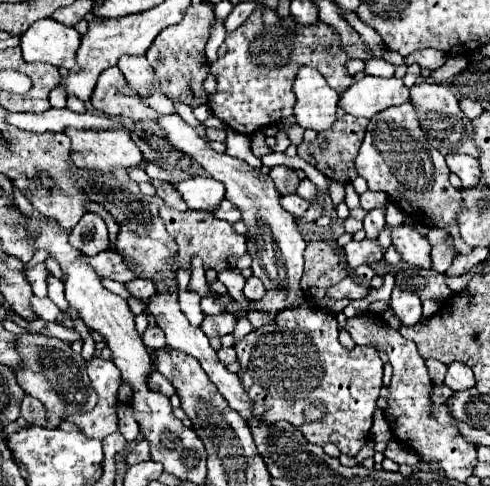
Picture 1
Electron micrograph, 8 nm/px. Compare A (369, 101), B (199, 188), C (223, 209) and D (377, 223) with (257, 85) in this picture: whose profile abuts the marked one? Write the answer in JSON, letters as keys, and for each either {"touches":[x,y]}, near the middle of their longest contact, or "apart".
{"A":{"touches":[348,87]},"B":"apart","C":"apart","D":"apart"}

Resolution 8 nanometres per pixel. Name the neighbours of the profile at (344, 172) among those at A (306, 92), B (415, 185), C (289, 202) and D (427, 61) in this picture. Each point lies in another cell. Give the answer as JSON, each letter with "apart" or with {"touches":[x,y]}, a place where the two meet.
{"A":{"touches":[329,127]},"B":{"touches":[359,148]},"C":"apart","D":"apart"}

